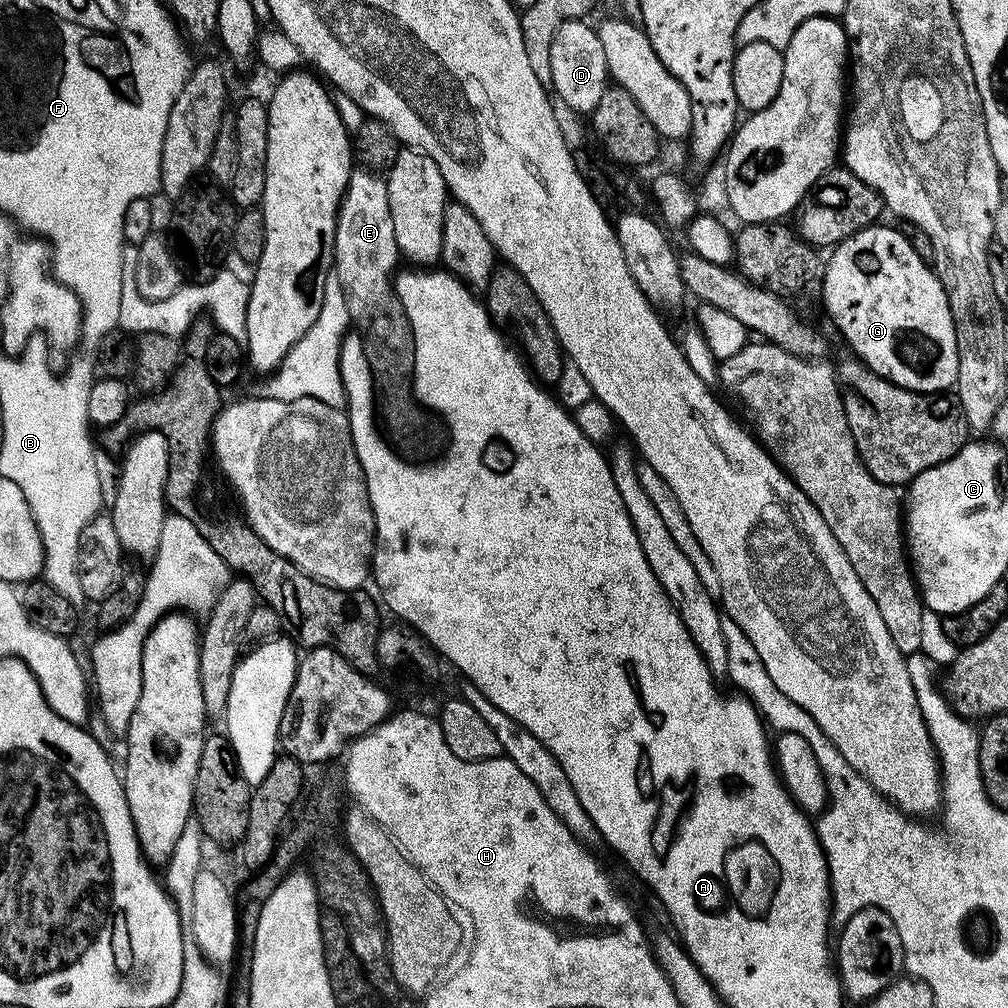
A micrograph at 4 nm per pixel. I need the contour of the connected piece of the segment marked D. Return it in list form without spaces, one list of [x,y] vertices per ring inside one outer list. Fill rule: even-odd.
[[[584,18],[562,22],[562,26],[558,26],[558,34],[554,34],[554,43],[550,45],[551,91],[554,96],[556,92],[555,99],[560,99],[566,107],[585,114],[591,114],[600,107],[609,91],[608,84],[610,85],[605,51],[599,42],[597,29],[592,24],[588,25],[588,22]]]

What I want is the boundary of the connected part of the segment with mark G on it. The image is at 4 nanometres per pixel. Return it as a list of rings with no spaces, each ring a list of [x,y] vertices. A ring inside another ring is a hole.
[[[873,226],[863,228],[858,234],[846,238],[831,249],[832,257],[826,260],[822,268],[822,281],[824,280],[824,308],[832,315],[838,331],[844,335],[844,340],[853,348],[855,355],[863,360],[872,371],[877,372],[882,378],[894,382],[903,388],[909,388],[915,392],[944,392],[951,389],[958,378],[958,346],[954,334],[954,322],[950,314],[950,302],[946,298],[946,290],[942,282],[936,277],[935,271],[922,258],[915,253],[914,247],[903,236],[901,229],[880,228]]]

